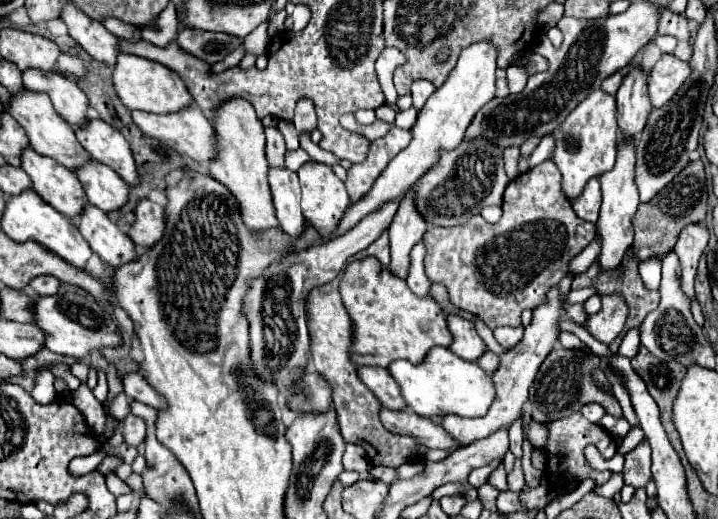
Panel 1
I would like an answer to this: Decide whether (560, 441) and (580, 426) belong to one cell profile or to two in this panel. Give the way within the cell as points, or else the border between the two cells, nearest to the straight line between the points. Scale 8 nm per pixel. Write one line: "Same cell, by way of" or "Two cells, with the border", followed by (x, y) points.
Same cell, by way of (569, 432)

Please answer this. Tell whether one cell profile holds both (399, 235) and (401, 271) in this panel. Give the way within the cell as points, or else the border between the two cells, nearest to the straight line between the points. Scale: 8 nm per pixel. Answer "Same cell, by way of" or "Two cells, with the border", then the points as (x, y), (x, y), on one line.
Same cell, by way of (400, 253)

